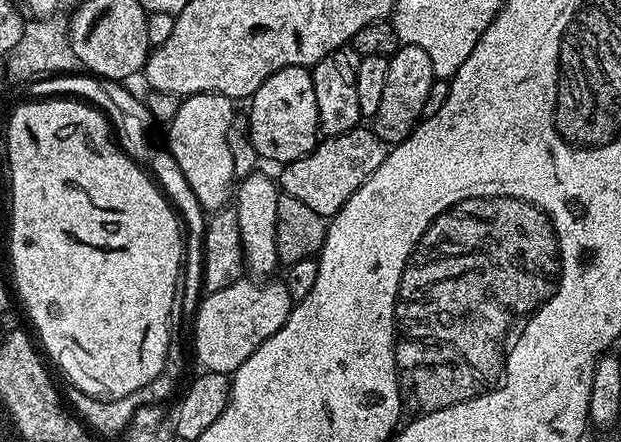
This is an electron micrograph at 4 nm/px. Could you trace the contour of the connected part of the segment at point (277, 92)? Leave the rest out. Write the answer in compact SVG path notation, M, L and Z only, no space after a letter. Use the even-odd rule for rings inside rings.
M285 66L265 78L261 86L250 97L251 116L249 131L255 152L266 160L276 160L279 166L305 158L315 149L321 139L319 115L317 114L317 93L313 90L310 71L301 66Z

